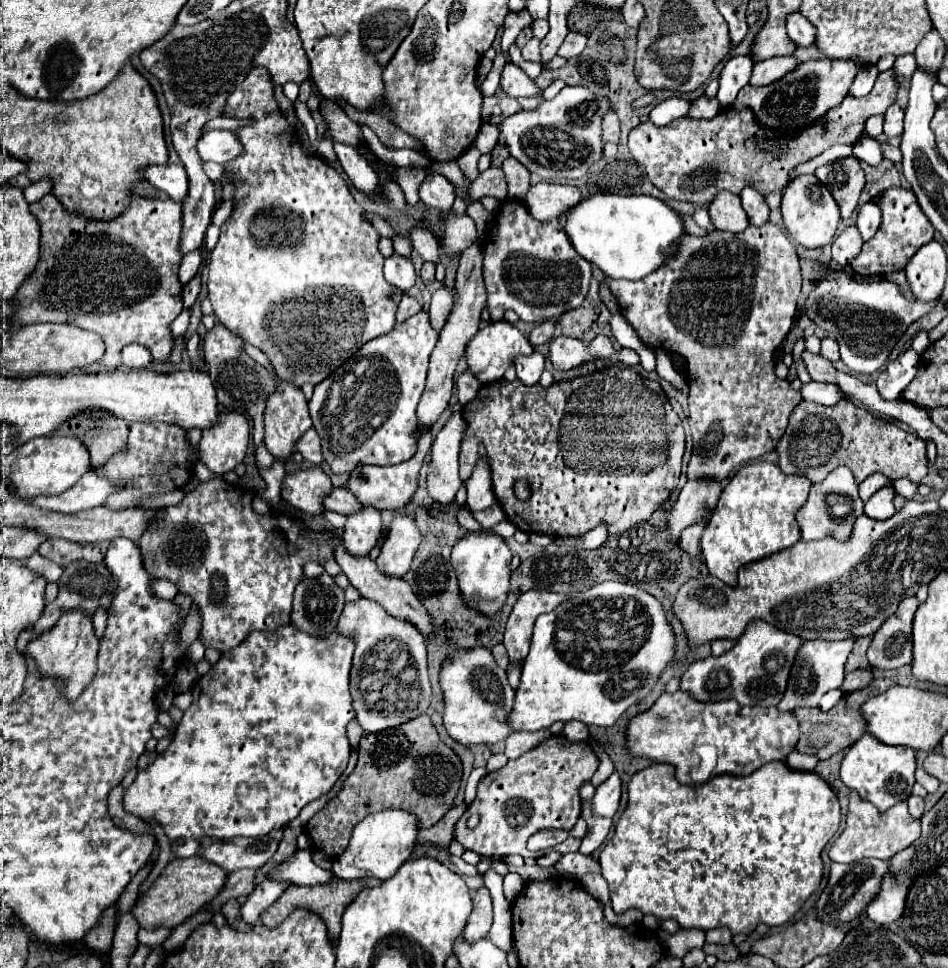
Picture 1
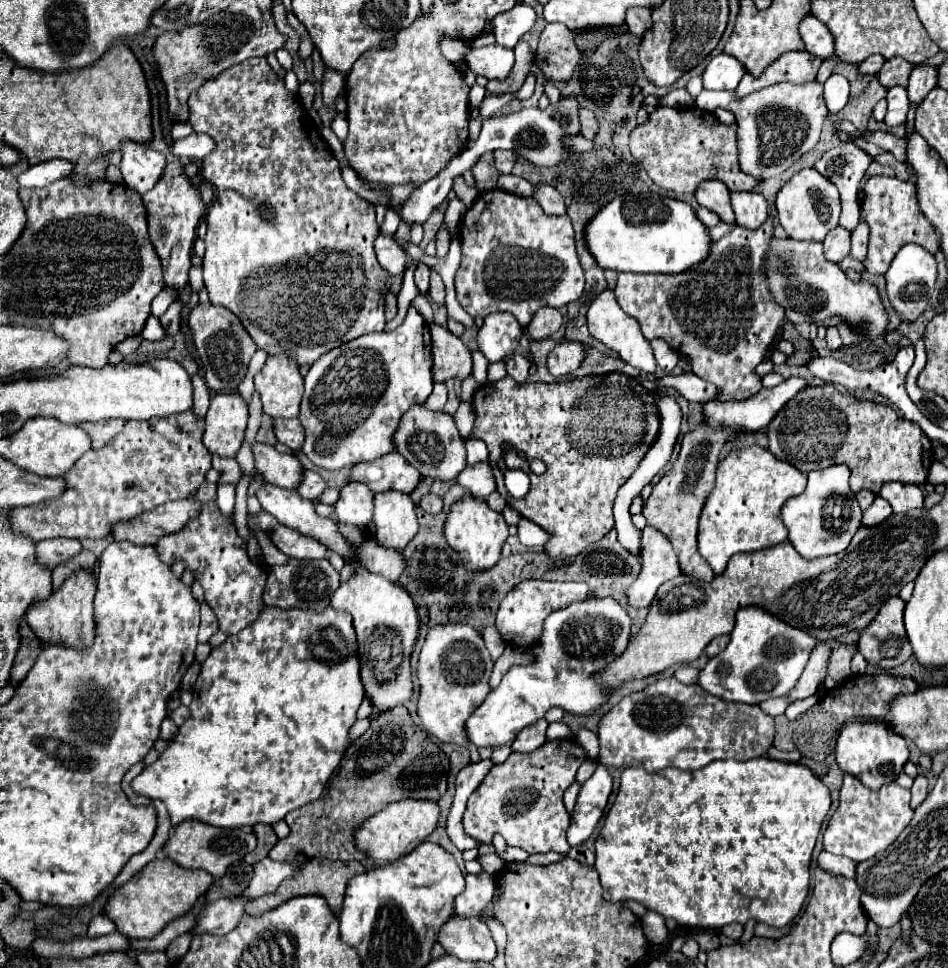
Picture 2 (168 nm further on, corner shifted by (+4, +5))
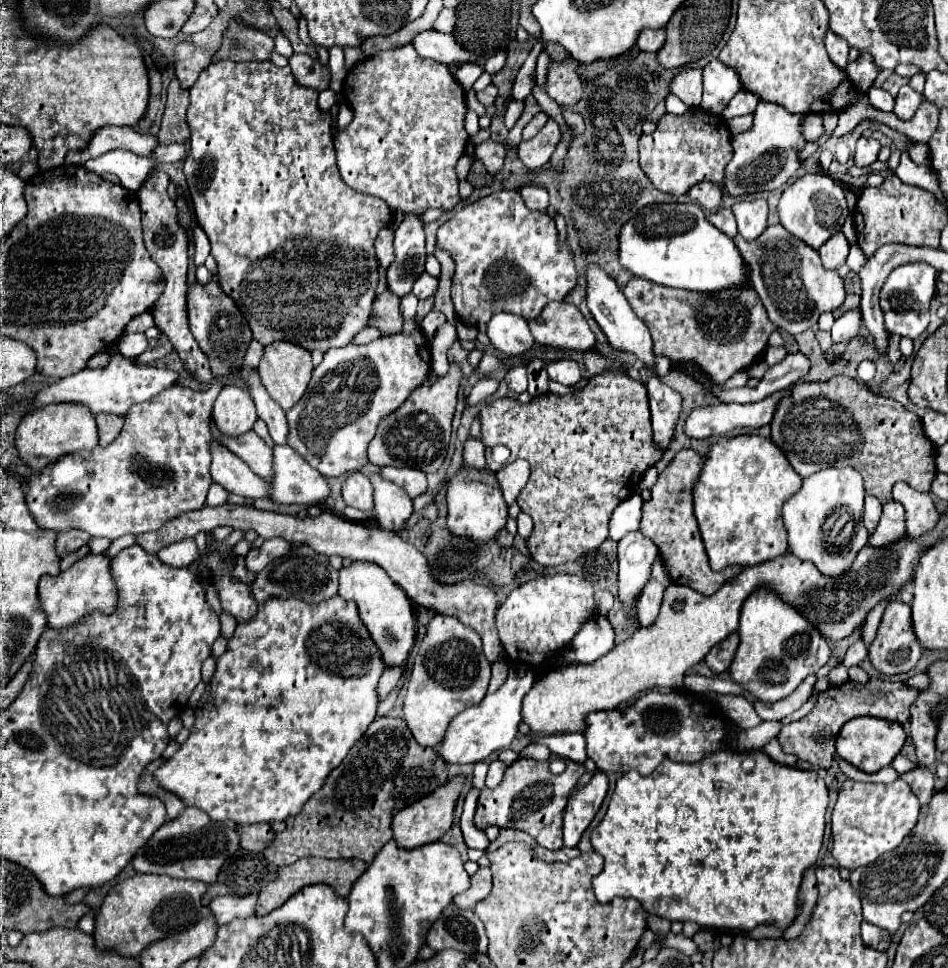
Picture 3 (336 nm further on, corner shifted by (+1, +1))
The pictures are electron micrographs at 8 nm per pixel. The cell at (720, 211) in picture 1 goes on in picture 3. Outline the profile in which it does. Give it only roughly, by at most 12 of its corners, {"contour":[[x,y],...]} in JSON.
{"contour":[[697,183],[689,193],[693,203],[717,209],[723,203],[719,185]]}

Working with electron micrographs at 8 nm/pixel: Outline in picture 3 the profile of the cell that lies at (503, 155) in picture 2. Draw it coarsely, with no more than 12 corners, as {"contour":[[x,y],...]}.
{"contour":[[491,141],[477,145],[475,157],[491,175],[503,169],[505,145]]}

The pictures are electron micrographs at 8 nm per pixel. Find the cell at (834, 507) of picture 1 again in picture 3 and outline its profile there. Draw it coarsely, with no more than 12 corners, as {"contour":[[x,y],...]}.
{"contour":[[851,467],[783,505],[789,551],[843,575],[869,537]]}

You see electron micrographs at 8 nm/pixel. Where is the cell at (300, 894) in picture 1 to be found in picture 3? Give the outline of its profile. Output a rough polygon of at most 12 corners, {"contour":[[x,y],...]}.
{"contour":[[303,857],[281,867],[257,901],[257,915],[295,891],[325,883],[347,897],[361,859]]}

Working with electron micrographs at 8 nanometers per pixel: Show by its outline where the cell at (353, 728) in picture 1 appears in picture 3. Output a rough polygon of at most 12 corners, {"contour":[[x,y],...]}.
{"contour":[[401,667],[385,669],[379,679],[379,699],[395,689]]}

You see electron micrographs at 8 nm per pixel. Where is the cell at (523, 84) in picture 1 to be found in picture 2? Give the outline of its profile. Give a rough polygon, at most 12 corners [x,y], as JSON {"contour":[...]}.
{"contour":[[470,47],[464,63],[486,79],[506,79],[514,51]]}

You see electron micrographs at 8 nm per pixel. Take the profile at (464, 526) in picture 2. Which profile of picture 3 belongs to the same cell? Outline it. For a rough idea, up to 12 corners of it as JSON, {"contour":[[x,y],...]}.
{"contour":[[461,469],[449,483],[447,529],[495,541],[509,519],[495,475]]}

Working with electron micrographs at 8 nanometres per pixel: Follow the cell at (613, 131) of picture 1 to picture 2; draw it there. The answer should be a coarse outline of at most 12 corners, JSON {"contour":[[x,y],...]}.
{"contour":[[580,109],[580,131],[586,139],[596,135],[596,117]]}

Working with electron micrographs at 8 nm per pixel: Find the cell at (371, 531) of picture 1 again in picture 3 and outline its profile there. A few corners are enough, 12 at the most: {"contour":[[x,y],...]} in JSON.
{"contour":[[351,473],[343,481],[349,507],[371,511],[373,485],[367,475]]}

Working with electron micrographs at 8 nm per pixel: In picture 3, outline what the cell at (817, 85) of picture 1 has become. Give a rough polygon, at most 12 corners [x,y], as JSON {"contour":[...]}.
{"contour":[[759,101],[733,135],[723,195],[785,185],[809,113]]}

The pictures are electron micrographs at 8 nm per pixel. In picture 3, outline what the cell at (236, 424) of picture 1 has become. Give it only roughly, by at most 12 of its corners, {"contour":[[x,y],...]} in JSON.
{"contour":[[227,385],[215,399],[221,435],[239,437],[257,421],[251,395]]}

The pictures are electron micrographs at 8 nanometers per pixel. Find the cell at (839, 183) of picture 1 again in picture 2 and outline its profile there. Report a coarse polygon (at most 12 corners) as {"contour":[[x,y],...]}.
{"contour":[[846,141],[816,163],[840,189],[840,227],[860,221],[860,181],[872,157]]}

